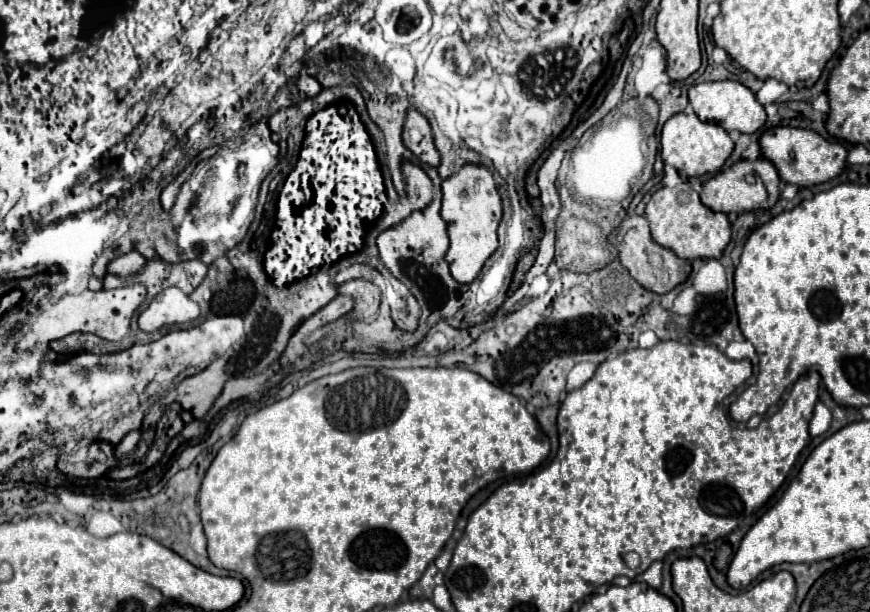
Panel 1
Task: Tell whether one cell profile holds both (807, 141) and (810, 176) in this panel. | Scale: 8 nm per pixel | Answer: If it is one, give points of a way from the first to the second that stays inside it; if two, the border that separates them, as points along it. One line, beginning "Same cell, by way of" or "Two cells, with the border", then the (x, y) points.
Same cell, by way of (806, 169)

